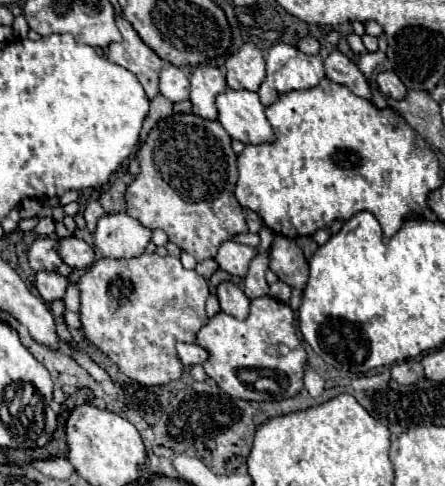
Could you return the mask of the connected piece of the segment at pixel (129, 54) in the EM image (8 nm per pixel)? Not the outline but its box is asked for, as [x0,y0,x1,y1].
[108,16,162,100]

